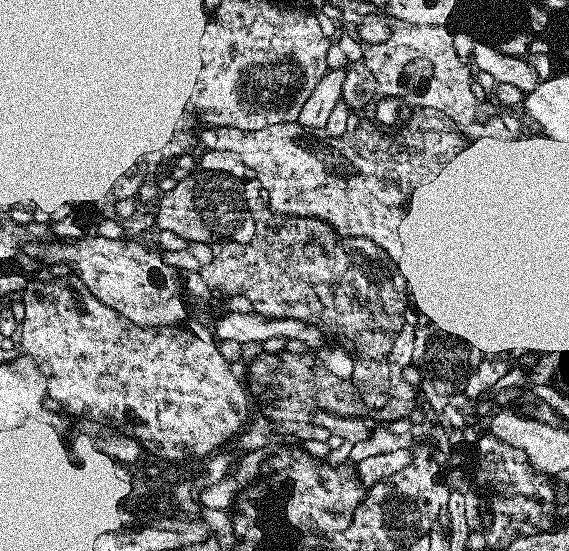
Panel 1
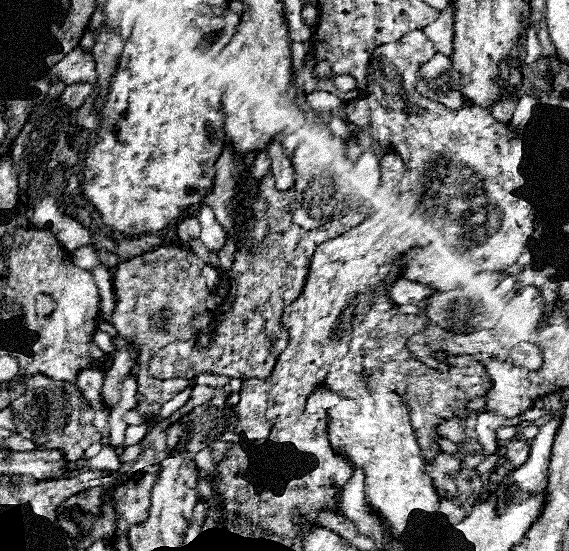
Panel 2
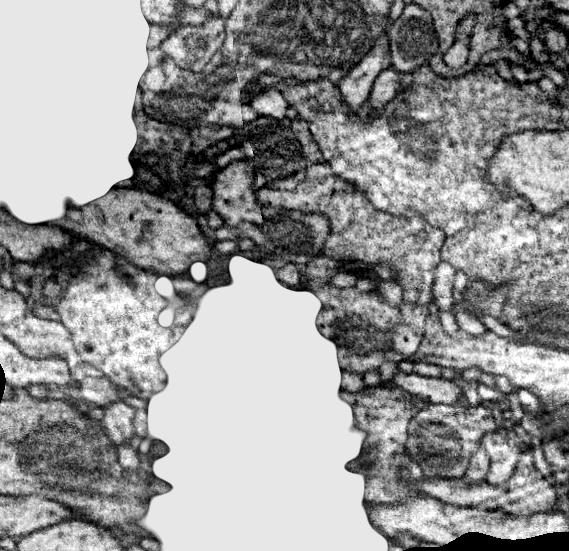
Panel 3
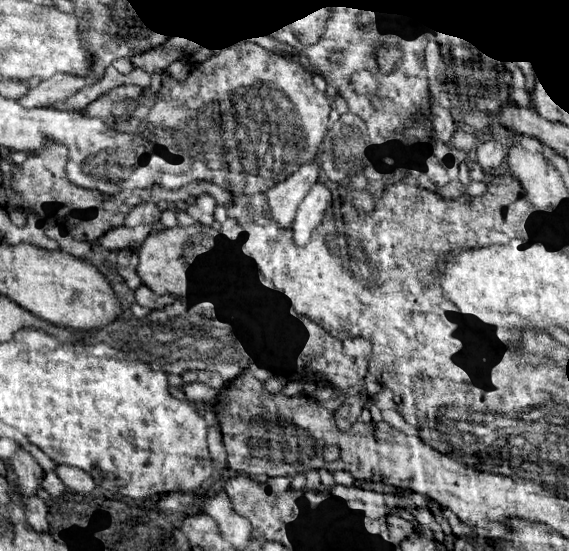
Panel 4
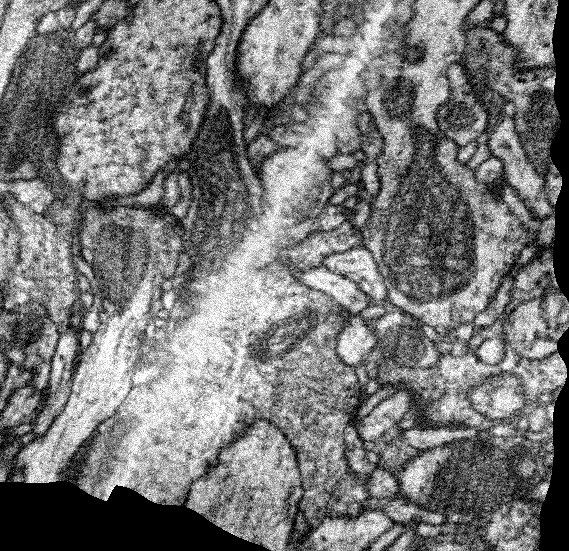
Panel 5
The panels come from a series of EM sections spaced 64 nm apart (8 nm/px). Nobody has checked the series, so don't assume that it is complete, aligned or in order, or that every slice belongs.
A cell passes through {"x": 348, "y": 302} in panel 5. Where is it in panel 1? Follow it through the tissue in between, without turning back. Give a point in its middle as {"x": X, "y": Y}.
{"x": 337, "y": 124}

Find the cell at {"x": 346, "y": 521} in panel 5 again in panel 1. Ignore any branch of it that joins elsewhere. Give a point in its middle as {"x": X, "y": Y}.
{"x": 506, "y": 69}

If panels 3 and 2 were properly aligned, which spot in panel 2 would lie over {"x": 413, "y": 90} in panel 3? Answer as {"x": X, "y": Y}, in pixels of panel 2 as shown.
{"x": 392, "y": 316}

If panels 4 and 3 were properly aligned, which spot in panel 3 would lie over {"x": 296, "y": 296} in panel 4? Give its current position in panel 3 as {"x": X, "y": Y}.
{"x": 368, "y": 189}

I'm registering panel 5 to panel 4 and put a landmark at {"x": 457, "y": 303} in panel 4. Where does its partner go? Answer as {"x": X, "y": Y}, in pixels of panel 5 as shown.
{"x": 247, "y": 427}

